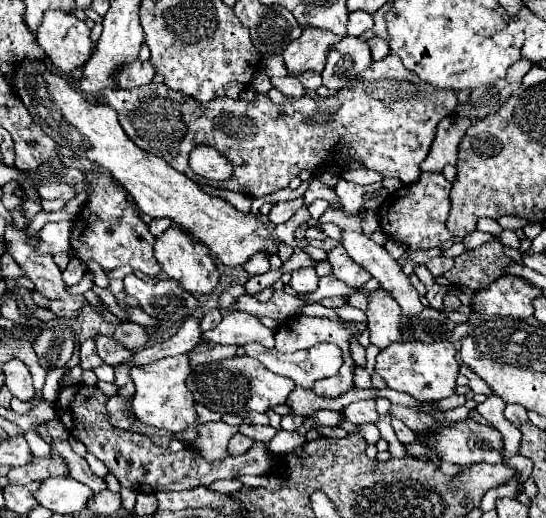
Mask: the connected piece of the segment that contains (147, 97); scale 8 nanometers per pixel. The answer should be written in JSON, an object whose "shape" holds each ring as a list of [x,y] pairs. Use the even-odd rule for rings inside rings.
{"shape":[[[387,55],[385,59],[371,63],[349,83],[349,87],[339,89],[331,97],[317,97],[317,101],[305,95],[287,97],[285,103],[277,105],[269,99],[269,95],[257,93],[251,101],[217,97],[203,105],[197,99],[183,95],[181,91],[169,89],[165,83],[149,83],[137,89],[103,89],[99,95],[105,105],[117,111],[121,127],[137,147],[153,155],[161,155],[173,169],[197,181],[199,185],[221,187],[247,197],[263,197],[273,191],[279,191],[287,187],[289,181],[301,171],[309,171],[313,175],[321,171],[337,171],[339,163],[335,163],[335,149],[343,145],[349,149],[347,155],[361,161],[367,169],[379,171],[383,177],[399,177],[403,183],[409,185],[421,175],[419,163],[429,153],[429,145],[435,139],[437,123],[450,116],[457,107],[455,93],[423,85],[423,81],[419,81],[413,73],[407,73],[407,69],[403,69],[403,63],[395,55]],[[195,145],[213,145],[221,153],[225,153],[235,165],[235,177],[231,177],[229,183],[219,183],[193,173],[189,167],[189,153]]]}

